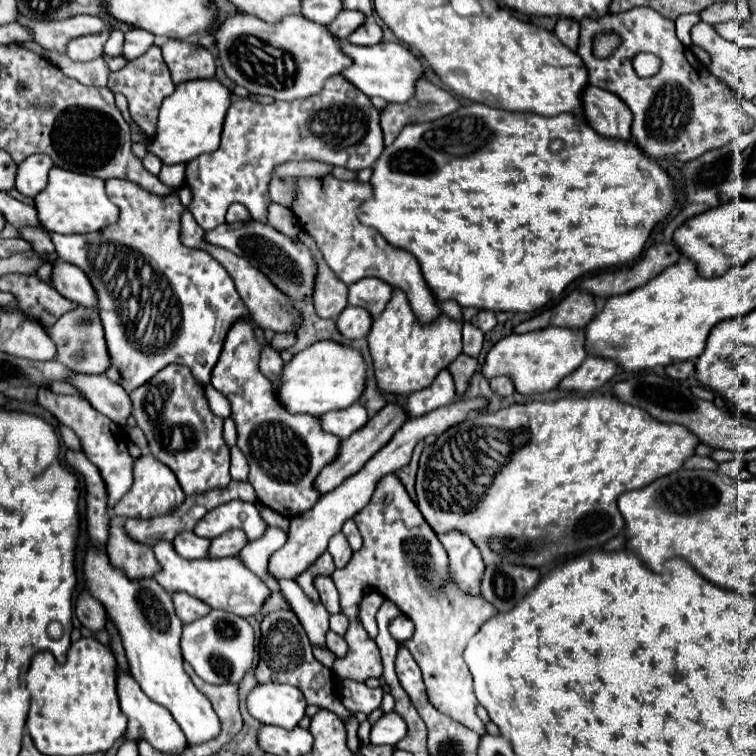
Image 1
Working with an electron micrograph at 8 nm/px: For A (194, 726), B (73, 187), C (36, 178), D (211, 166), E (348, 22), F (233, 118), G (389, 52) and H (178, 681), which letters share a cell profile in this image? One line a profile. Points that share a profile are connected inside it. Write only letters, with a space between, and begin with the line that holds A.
A H
B
C
D F
E
G

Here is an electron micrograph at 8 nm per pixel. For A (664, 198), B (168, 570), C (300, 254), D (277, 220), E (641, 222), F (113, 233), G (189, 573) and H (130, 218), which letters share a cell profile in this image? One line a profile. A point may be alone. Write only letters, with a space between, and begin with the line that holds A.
A E
B G
C
D
F H

